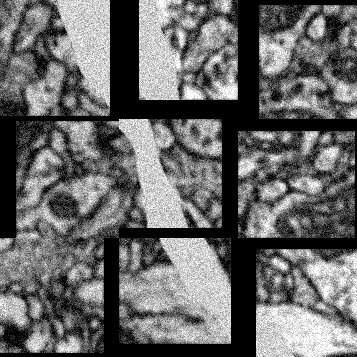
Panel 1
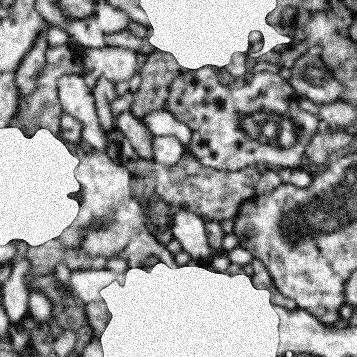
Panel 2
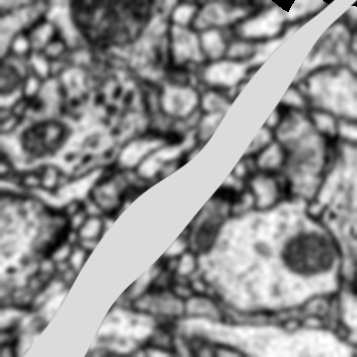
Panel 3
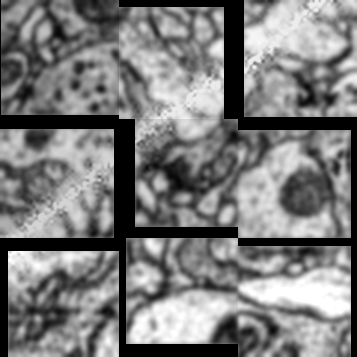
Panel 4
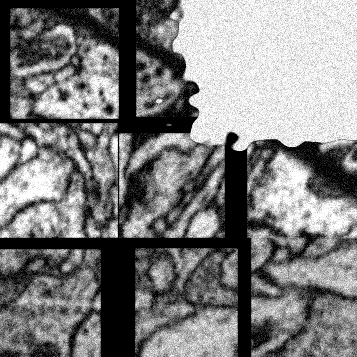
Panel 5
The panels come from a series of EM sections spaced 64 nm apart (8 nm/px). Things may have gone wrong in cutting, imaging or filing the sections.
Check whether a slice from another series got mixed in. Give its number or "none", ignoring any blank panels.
none

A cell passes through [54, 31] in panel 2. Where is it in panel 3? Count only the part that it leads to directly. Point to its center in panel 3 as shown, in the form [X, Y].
[326, 124]

